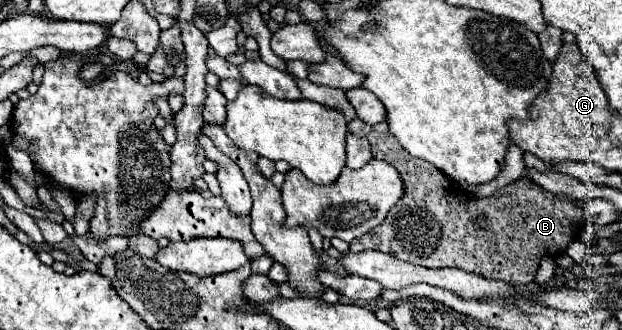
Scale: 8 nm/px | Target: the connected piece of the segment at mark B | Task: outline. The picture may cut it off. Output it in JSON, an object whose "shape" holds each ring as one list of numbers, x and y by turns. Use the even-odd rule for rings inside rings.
{"shape":[[354,118,348,130,354,136,366,138,372,146,372,156,392,164,404,178,406,188,402,200,388,212,380,226,350,242,350,252,380,250,424,268,452,266,520,286,534,282,540,260,562,254,583,225,584,208,578,202,556,198,528,178,514,180,490,198,476,198,426,160,404,152,386,122,370,126],[476,218,486,218,482,230,474,228]]}

